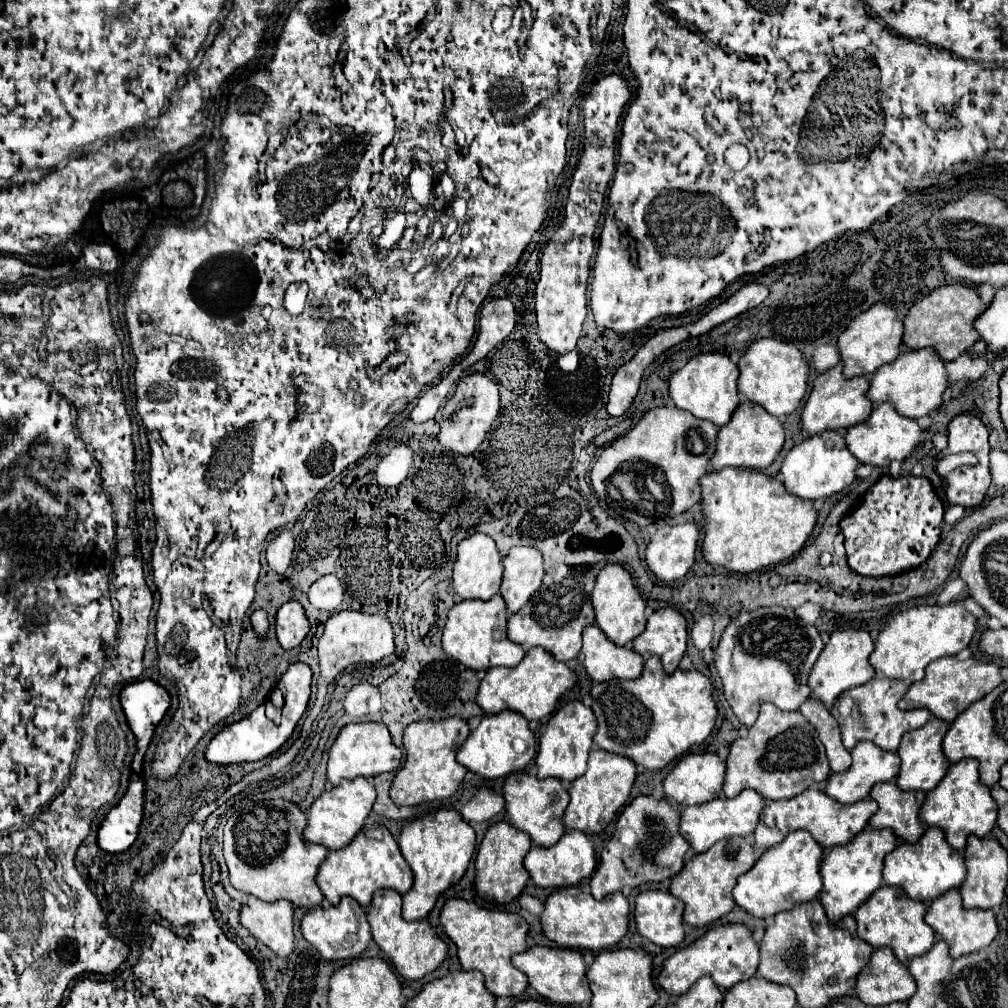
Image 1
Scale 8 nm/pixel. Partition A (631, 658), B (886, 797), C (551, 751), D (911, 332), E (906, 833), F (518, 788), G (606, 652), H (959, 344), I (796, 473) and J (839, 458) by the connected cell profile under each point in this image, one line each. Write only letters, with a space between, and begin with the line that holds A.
A G
B E
C
D H
F
I J

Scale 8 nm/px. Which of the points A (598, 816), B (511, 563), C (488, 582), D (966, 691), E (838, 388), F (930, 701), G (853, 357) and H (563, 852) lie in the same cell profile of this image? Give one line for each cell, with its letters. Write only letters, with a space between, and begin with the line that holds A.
A
B
C
D F
E
G
H

